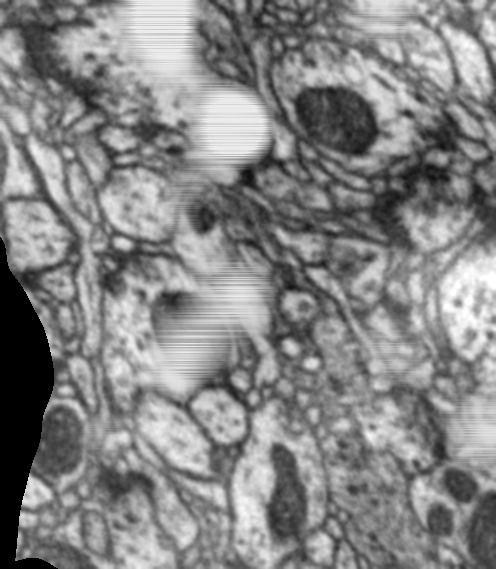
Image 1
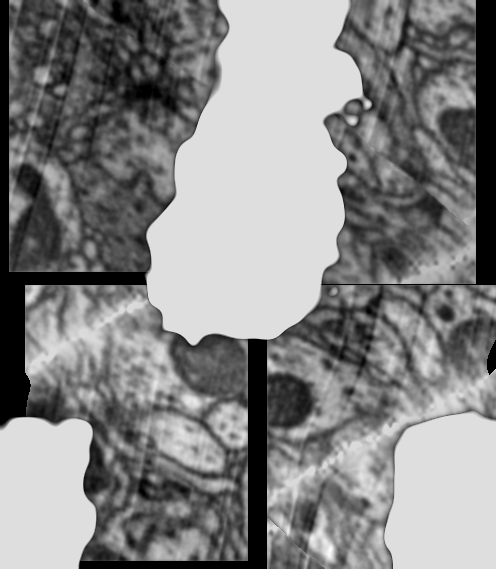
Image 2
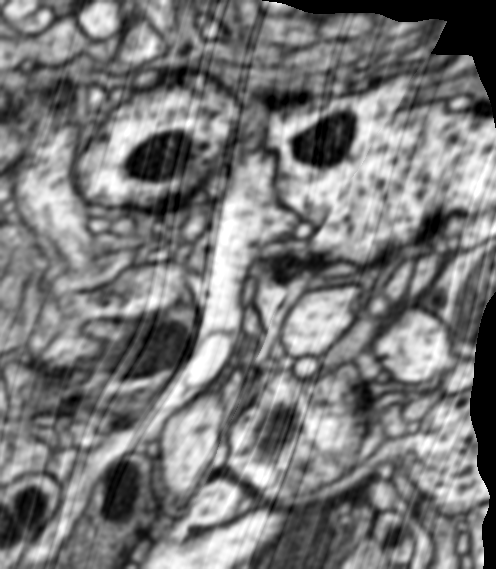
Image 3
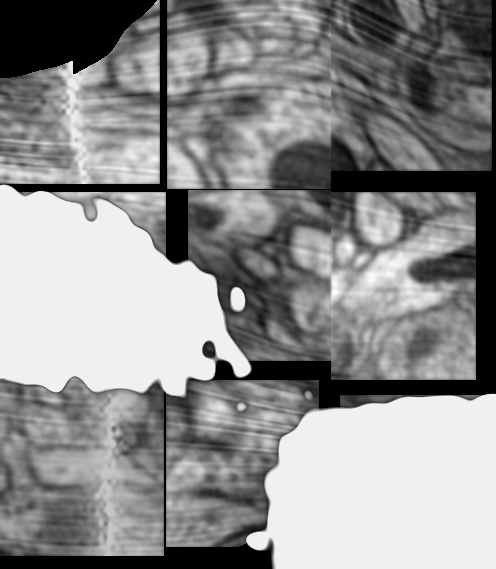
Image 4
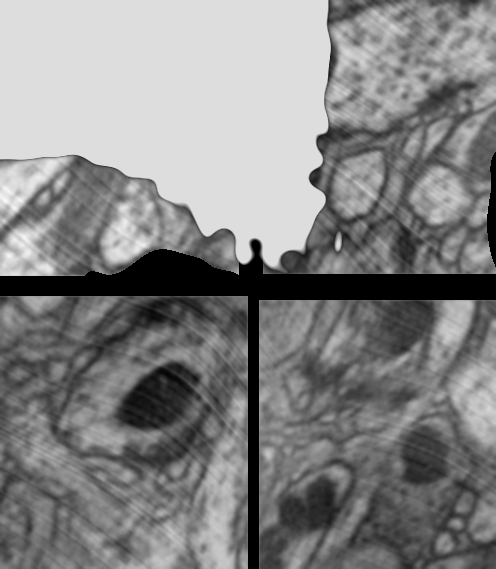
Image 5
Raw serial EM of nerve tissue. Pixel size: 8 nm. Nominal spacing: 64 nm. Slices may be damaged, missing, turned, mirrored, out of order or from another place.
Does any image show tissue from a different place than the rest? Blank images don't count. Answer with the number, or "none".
none

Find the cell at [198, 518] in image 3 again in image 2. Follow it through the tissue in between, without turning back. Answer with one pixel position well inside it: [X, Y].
[238, 427]

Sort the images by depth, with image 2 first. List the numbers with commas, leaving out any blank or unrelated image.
2, 1, 4, 5, 3

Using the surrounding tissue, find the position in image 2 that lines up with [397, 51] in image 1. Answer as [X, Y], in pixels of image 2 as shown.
[340, 335]

